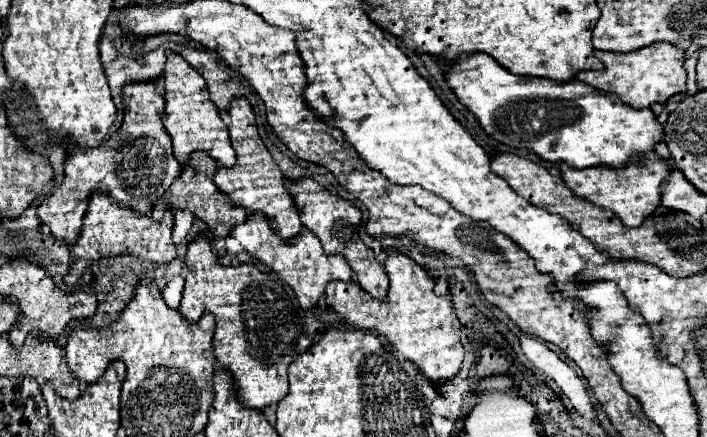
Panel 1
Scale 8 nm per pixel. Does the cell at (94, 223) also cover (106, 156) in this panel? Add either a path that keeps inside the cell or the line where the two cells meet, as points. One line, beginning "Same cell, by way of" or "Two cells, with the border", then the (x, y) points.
Two cells, with the border (75, 244), (83, 231), (83, 222), (91, 196), (97, 190), (109, 193), (109, 196), (115, 202), (131, 208), (139, 216), (149, 215)

